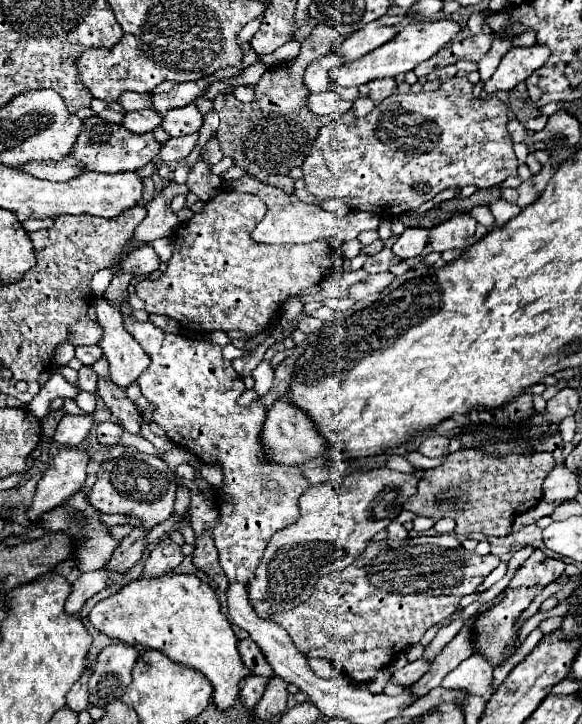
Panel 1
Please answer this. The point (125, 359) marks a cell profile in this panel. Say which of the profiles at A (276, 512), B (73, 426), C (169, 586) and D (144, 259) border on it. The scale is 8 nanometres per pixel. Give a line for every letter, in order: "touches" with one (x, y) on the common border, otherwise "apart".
A: touches (136, 342)
B: apart
C: apart
D: apart

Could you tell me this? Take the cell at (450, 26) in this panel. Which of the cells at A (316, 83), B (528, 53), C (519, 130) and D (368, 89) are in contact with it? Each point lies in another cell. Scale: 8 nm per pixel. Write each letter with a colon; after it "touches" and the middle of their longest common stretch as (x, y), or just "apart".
A: touches (330, 71)
B: apart
C: apart
D: touches (374, 79)

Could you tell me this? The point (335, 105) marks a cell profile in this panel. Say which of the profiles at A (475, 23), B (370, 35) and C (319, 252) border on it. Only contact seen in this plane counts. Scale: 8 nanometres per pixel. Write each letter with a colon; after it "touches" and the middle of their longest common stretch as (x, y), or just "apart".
A: apart
B: apart
C: apart

